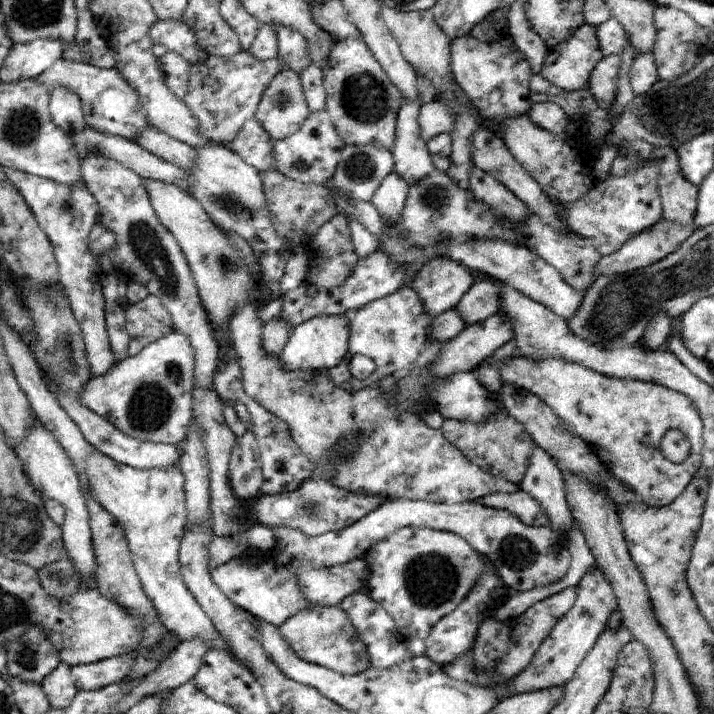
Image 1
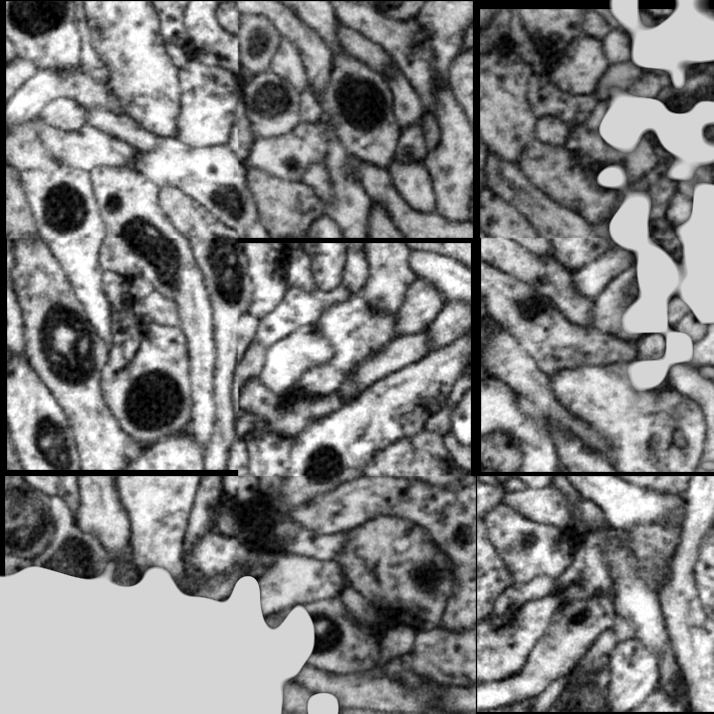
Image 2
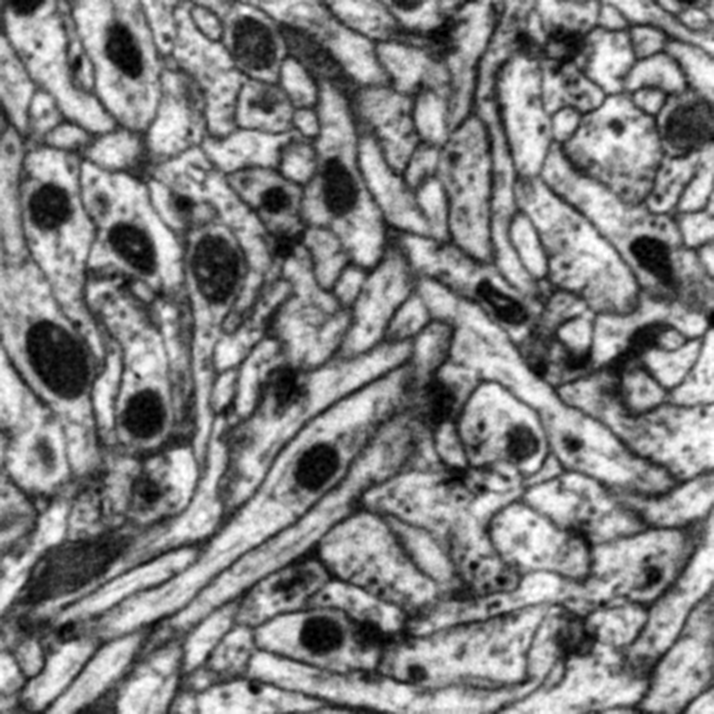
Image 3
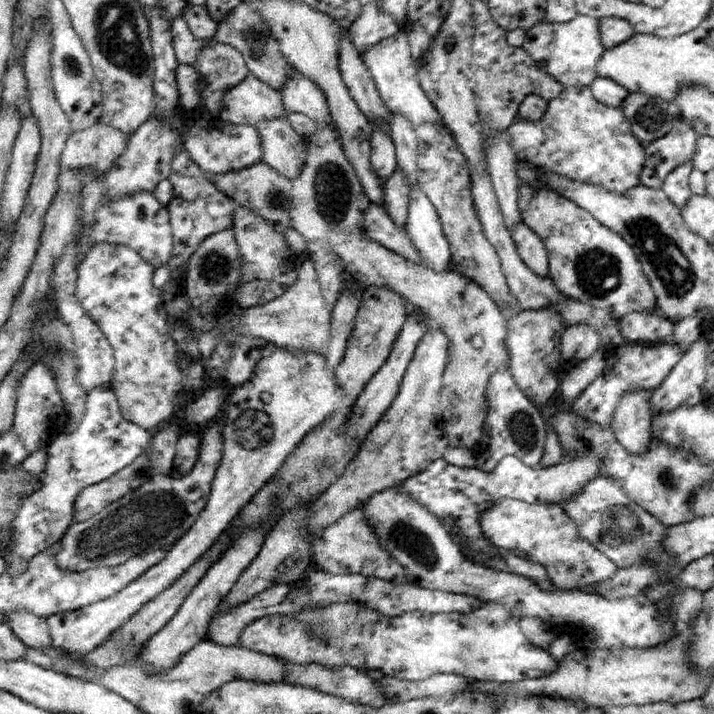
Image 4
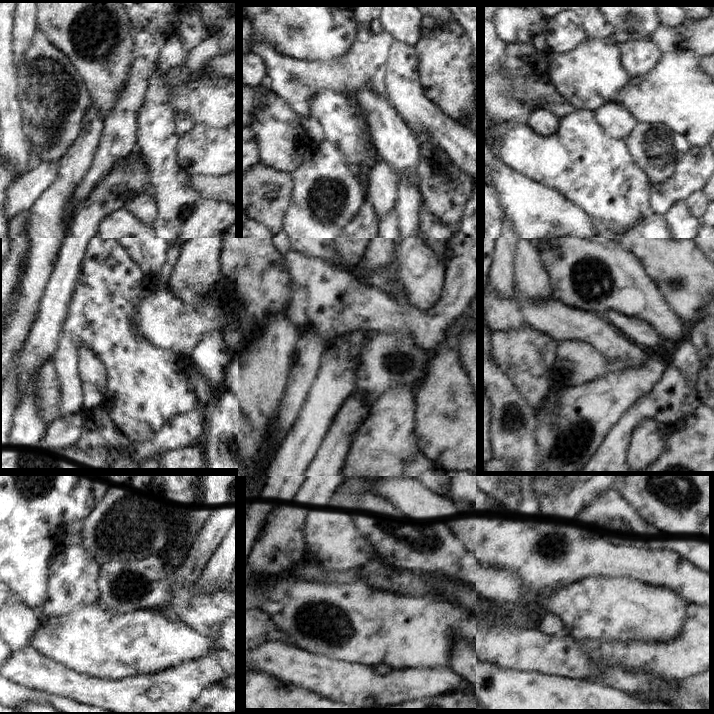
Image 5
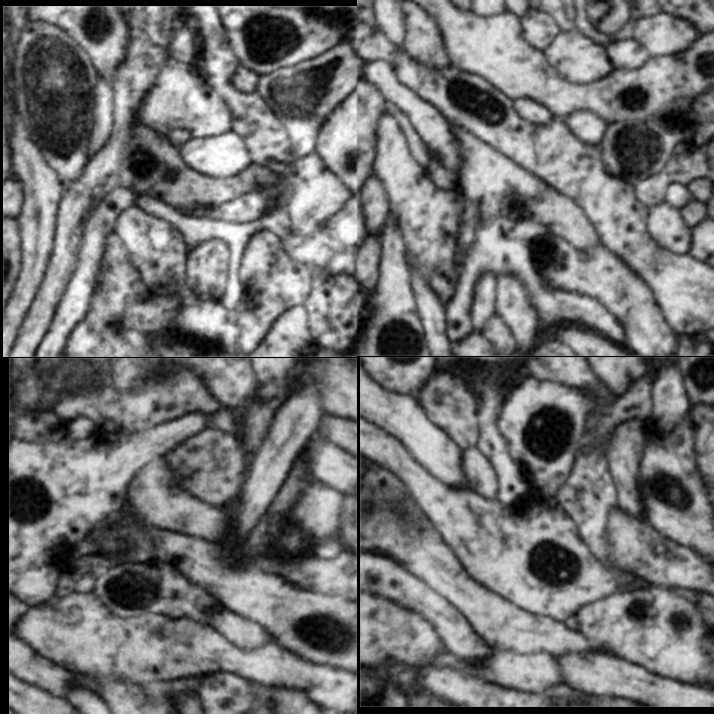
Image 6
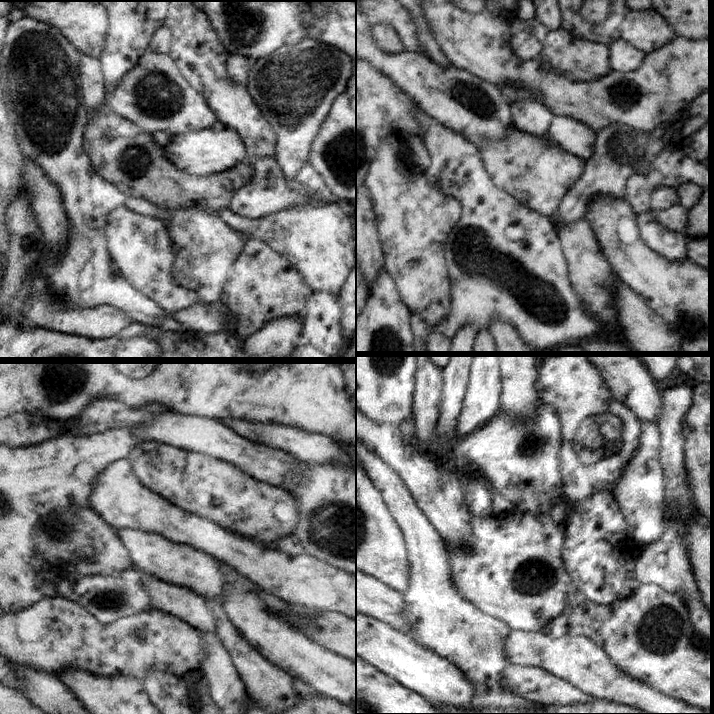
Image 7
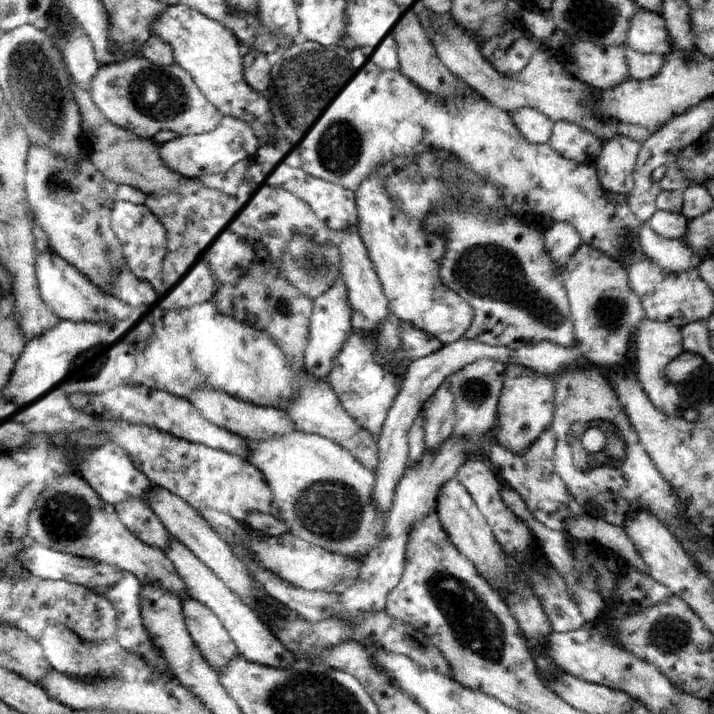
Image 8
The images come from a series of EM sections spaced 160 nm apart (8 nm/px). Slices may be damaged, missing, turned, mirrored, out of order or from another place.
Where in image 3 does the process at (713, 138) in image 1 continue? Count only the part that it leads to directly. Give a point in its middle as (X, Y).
(698, 192)

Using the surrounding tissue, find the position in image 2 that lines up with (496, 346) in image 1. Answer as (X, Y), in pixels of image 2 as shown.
(500, 341)

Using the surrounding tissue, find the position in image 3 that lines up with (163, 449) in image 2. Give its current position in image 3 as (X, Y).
(155, 462)

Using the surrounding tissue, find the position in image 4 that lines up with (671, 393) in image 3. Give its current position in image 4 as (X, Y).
(675, 387)

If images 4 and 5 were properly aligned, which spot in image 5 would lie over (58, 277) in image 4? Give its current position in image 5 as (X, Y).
(56, 278)

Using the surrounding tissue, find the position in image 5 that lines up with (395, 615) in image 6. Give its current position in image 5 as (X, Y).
(383, 614)

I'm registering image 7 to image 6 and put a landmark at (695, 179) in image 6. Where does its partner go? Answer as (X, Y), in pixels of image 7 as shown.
(685, 178)

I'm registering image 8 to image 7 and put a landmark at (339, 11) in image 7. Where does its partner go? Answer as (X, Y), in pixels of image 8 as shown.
(350, 11)

